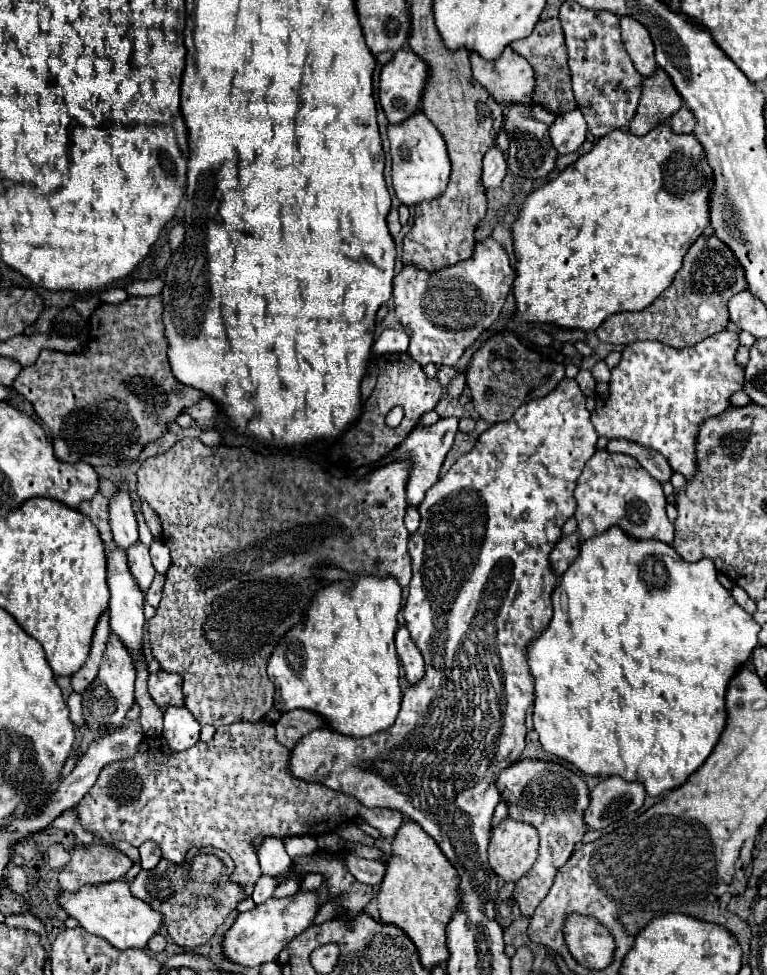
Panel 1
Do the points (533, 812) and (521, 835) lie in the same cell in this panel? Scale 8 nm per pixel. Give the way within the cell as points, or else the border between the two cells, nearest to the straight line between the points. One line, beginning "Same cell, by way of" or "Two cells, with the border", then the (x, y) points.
Two cells, with the border (507, 817), (533, 826), (534, 829), (537, 829), (539, 837), (540, 849), (537, 860), (535, 860), (531, 869), (516, 883)

